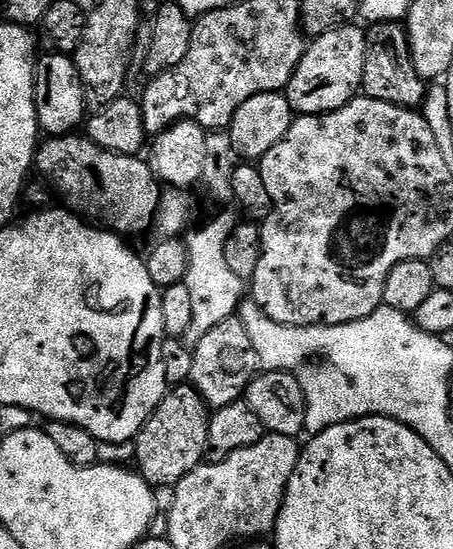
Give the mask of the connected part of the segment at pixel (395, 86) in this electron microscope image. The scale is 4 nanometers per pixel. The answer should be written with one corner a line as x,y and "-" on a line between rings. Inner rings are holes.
377,20
368,27
365,35
367,56
363,64
361,90
364,97
390,102
396,106
420,107
425,100
426,79
421,78
413,63
409,35
405,27
397,20

